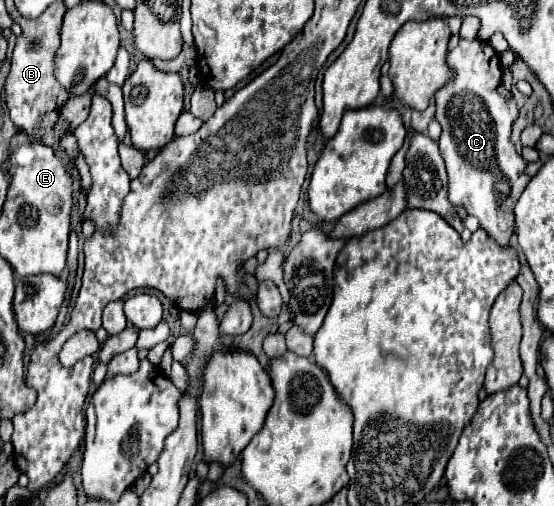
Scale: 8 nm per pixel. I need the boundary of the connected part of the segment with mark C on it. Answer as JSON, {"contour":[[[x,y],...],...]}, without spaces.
{"contour":[[[459,40],[459,44],[449,52],[447,62],[457,62],[457,78],[451,80],[435,94],[435,120],[441,124],[443,132],[439,138],[439,152],[445,160],[447,170],[447,196],[453,206],[463,206],[471,216],[479,220],[479,226],[501,246],[509,246],[509,238],[515,228],[513,208],[519,200],[523,188],[527,186],[529,178],[523,176],[523,168],[527,166],[525,160],[515,152],[509,134],[511,124],[517,118],[519,110],[513,102],[505,102],[497,88],[501,86],[501,64],[499,54],[483,40]]]}

